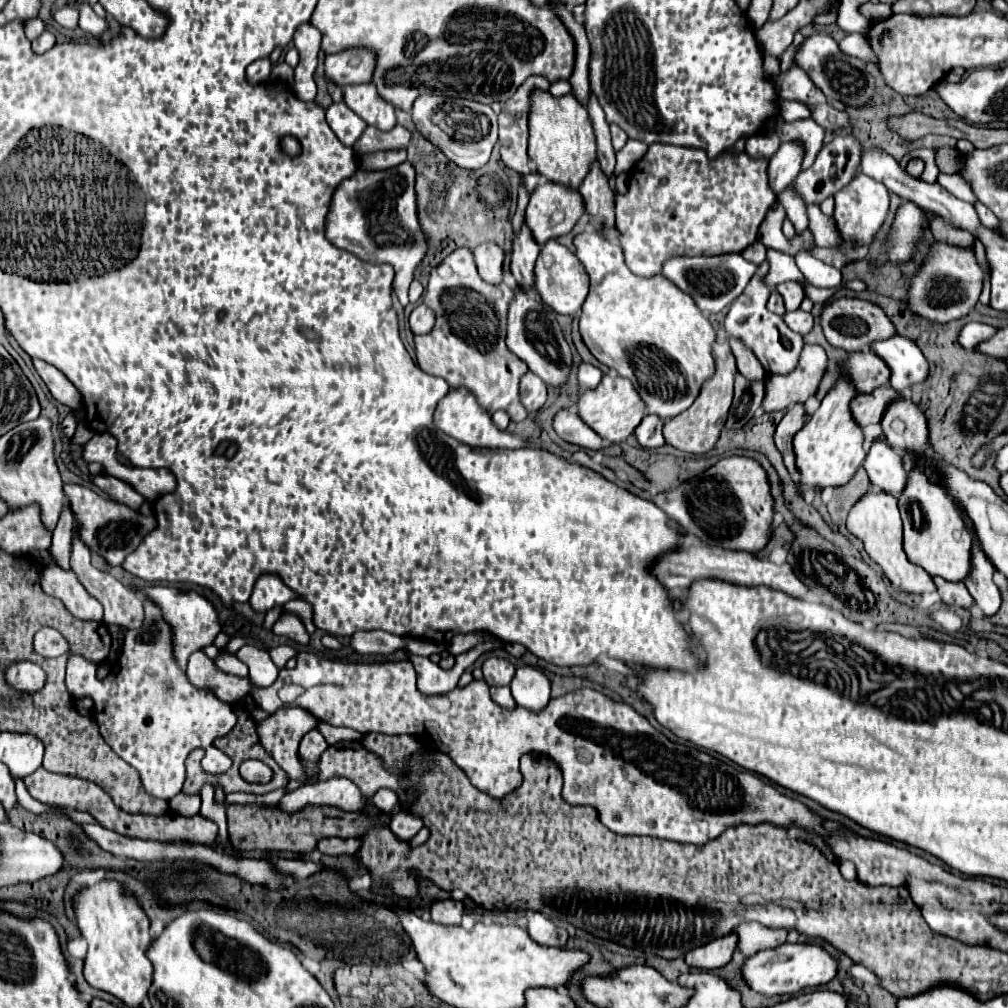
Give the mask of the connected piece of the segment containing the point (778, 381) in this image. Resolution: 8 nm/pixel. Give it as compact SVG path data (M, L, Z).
M804 345L800 361L794 367L794 371L790 371L788 375L770 375L764 381L766 393L764 393L764 401L762 401L762 411L772 413L772 411L788 409L794 403L804 403L808 397L812 397L816 393L816 387L818 387L824 371L826 371L826 353L824 353L824 349L818 347L818 345Z

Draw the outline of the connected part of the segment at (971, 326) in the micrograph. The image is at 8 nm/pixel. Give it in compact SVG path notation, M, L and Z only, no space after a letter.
M964 323L962 329L960 329L960 335L958 335L958 343L964 347L964 349L974 349L980 341L986 341L990 339L990 335L994 333L996 329L990 327L990 325L984 325L984 323Z

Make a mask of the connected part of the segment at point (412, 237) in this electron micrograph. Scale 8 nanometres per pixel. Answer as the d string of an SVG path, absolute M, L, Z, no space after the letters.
M408 161L386 171L360 169L352 179L342 181L336 189L326 221L326 239L332 245L354 253L366 263L388 263L394 267L392 287L404 307L408 305L408 287L414 279L414 271L430 247L430 241L418 221L414 181L416 171Z

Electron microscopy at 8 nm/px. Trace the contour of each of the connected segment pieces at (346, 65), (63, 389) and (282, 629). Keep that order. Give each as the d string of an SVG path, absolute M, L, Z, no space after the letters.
M352 47L340 53L326 55L326 77L336 85L358 85L372 81L376 55L368 47Z
M32 359L34 363L34 369L38 371L38 375L42 377L42 381L48 385L52 397L68 407L80 407L82 401L80 401L80 393L78 389L50 363L42 361L42 359Z
M282 615L276 623L274 623L274 635L290 635L292 641L300 643L300 645L308 645L310 635L306 633L304 625L300 623L298 617L294 615Z

